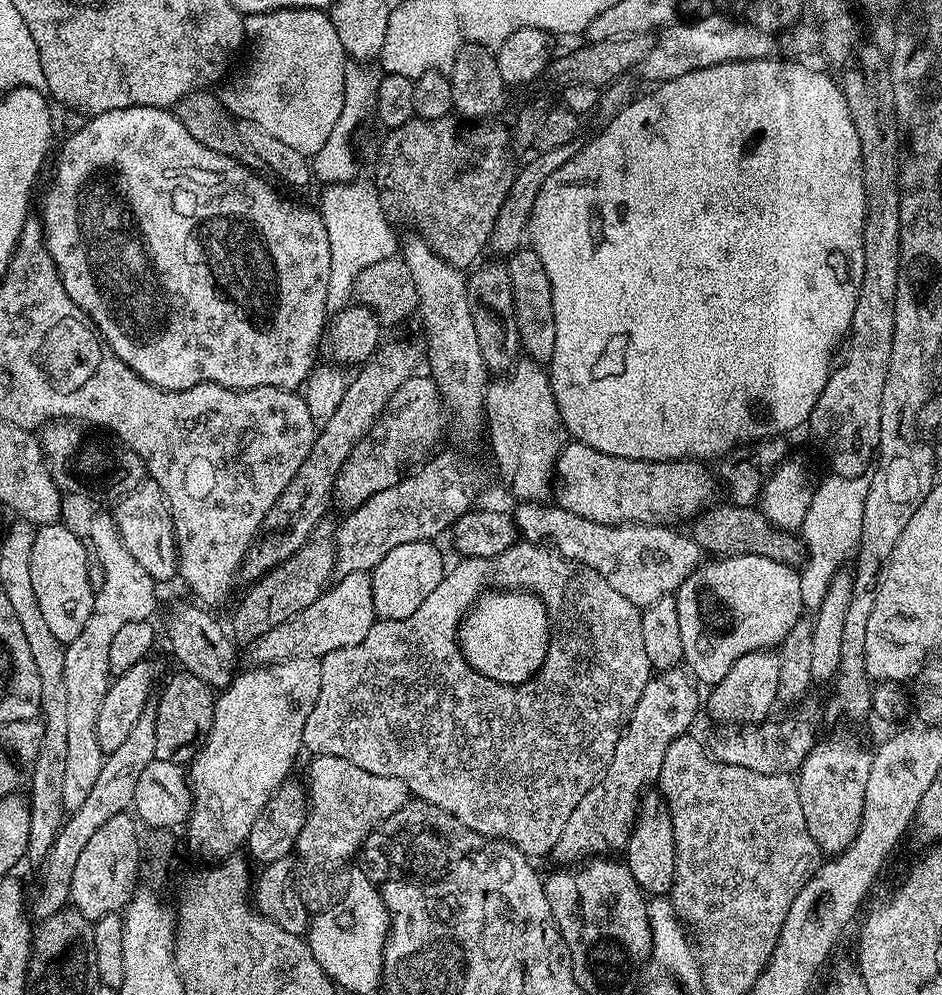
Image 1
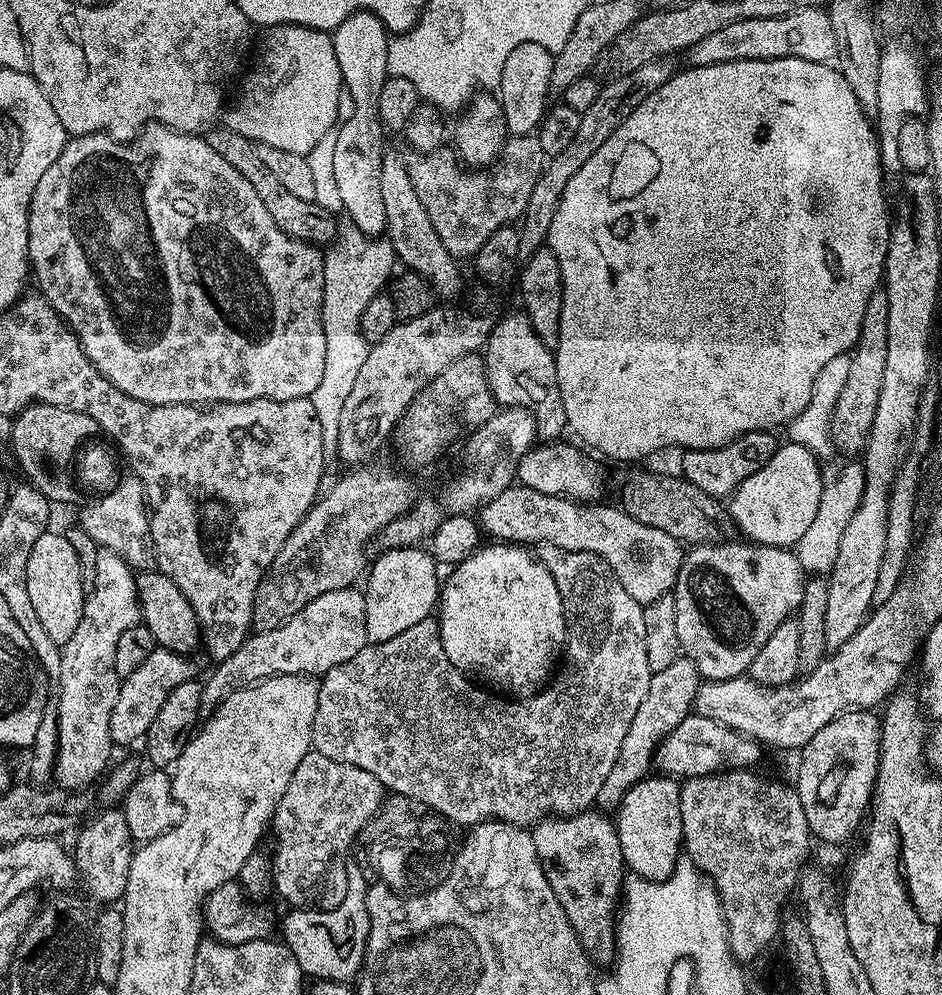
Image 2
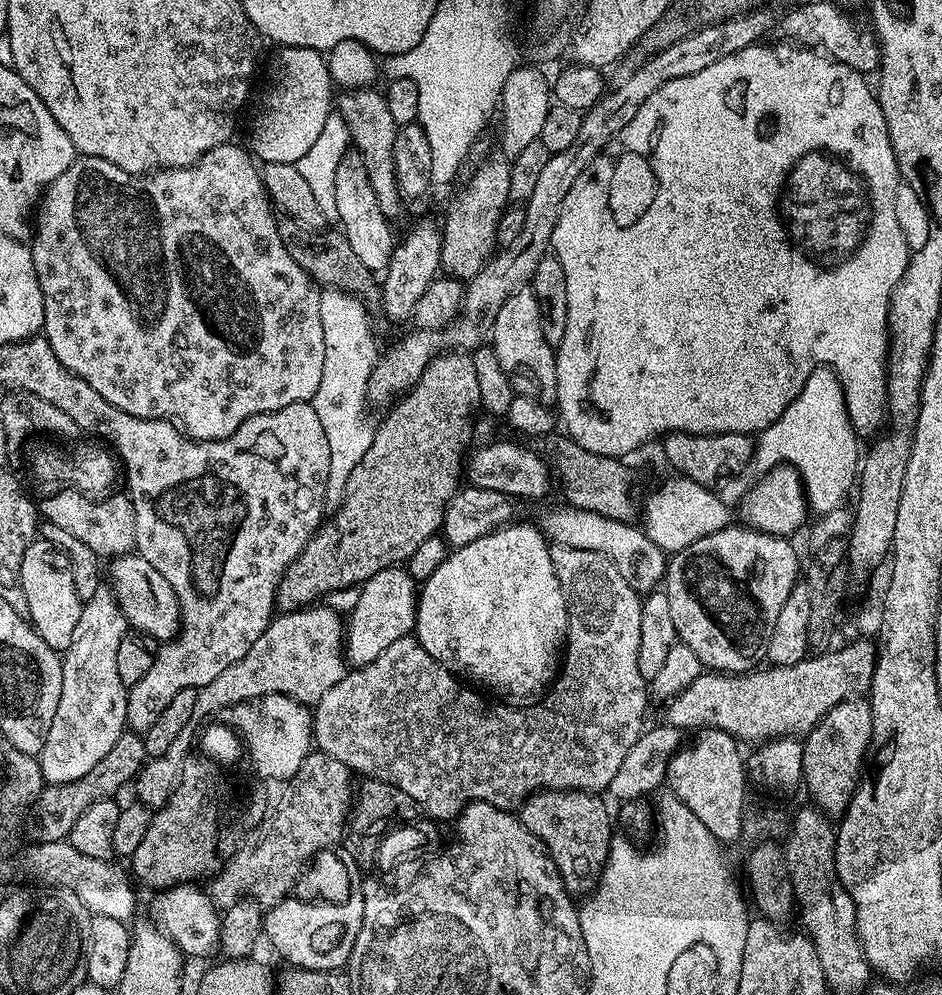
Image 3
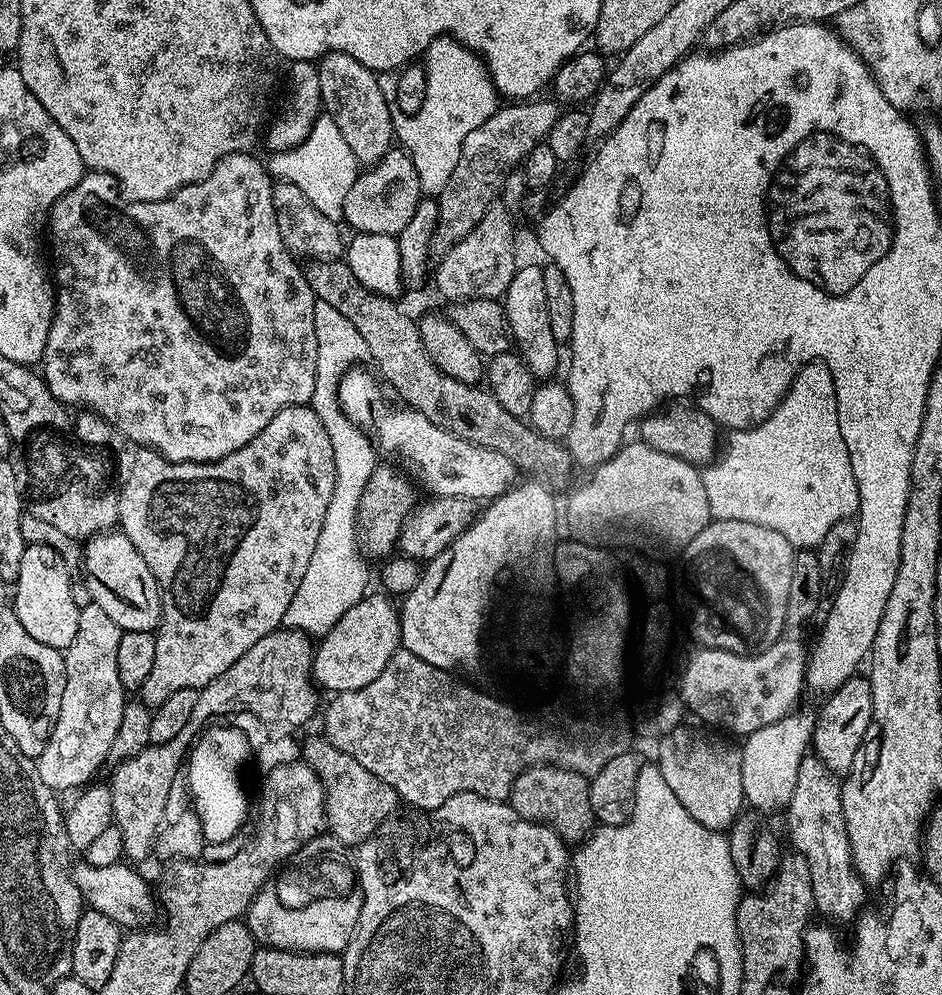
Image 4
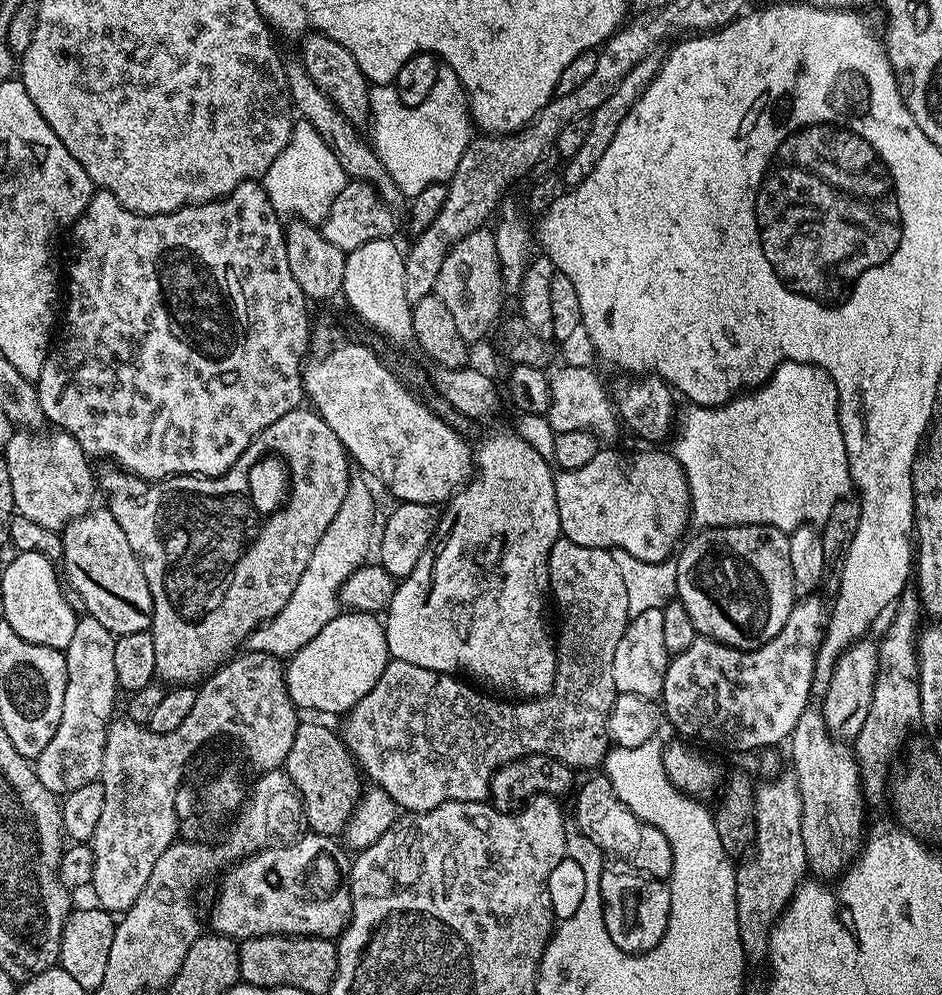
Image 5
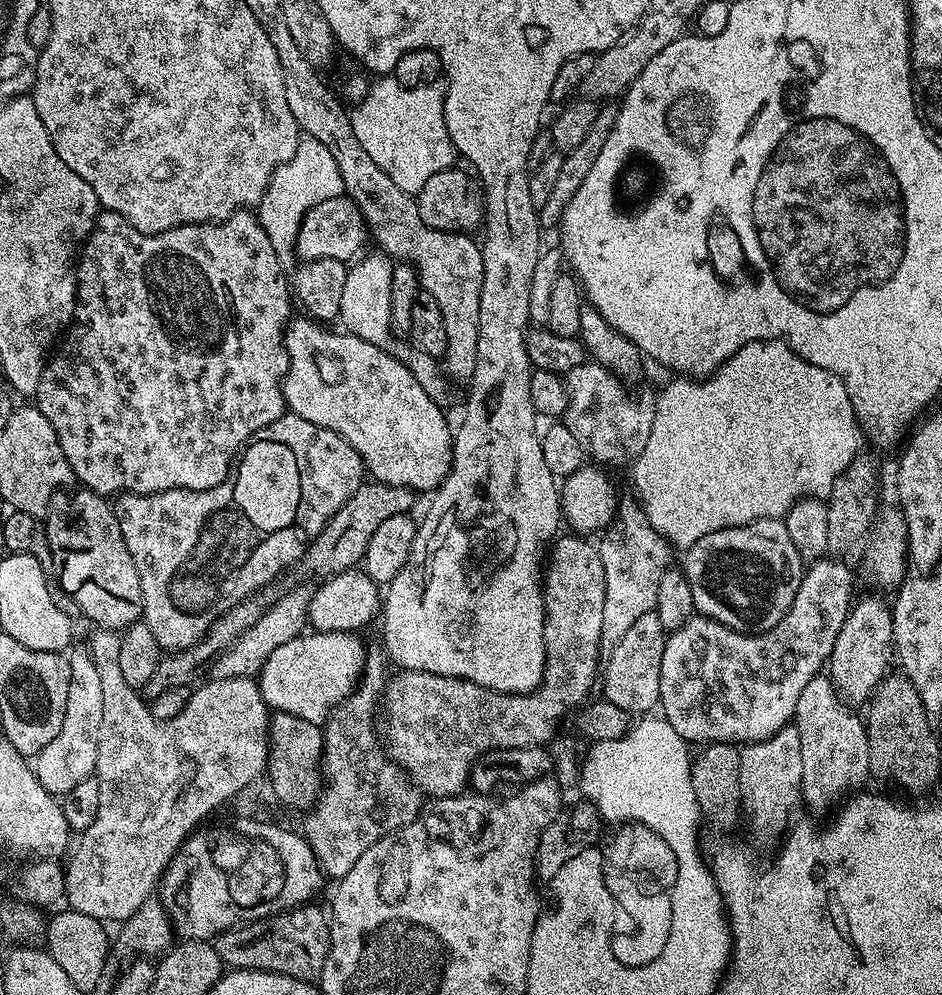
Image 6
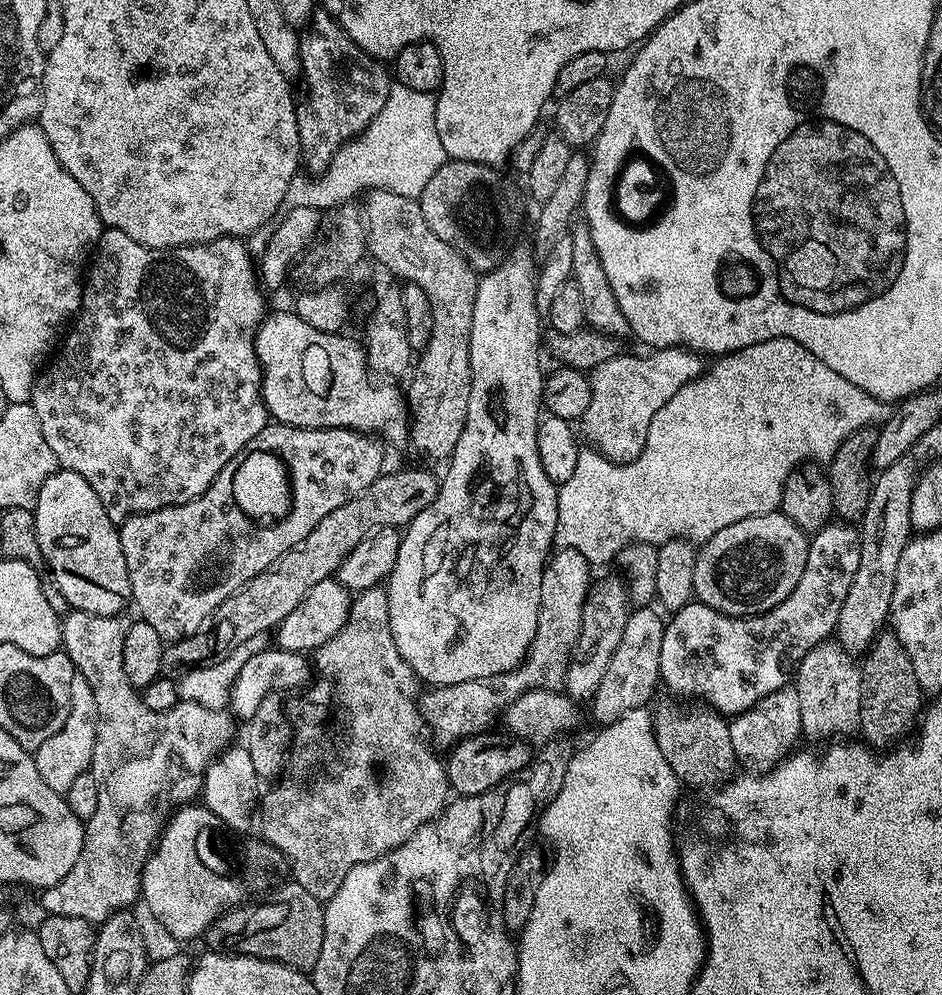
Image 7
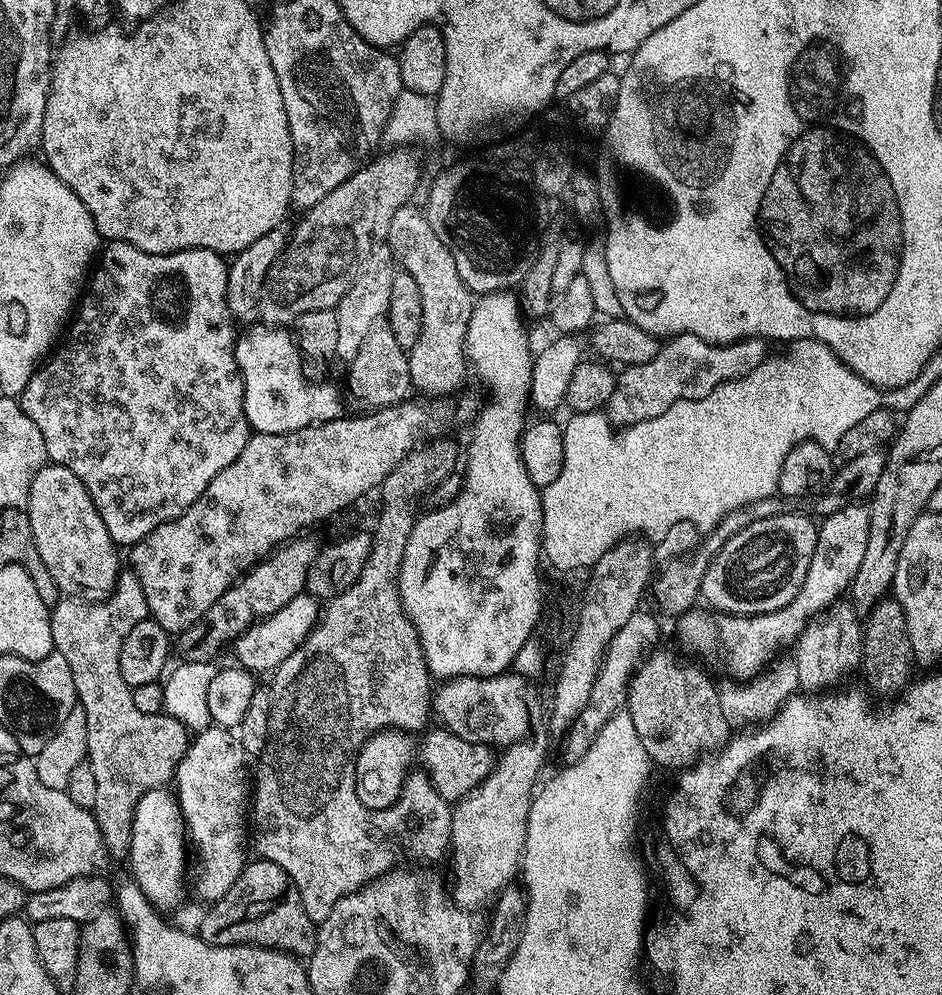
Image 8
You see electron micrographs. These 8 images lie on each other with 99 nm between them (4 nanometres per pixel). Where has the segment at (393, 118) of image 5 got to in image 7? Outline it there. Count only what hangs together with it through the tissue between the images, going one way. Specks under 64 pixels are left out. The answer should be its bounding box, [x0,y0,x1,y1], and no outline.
[336,83,448,200]

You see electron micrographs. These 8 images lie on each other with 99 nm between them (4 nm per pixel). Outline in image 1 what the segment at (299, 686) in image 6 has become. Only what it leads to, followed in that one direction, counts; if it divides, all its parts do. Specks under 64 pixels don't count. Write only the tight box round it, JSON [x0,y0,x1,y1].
[372,540,446,620]

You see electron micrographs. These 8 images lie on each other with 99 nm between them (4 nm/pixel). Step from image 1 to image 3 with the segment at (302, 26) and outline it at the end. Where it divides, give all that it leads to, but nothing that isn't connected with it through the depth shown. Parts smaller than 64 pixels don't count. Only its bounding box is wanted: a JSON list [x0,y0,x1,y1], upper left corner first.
[246,47,334,165]

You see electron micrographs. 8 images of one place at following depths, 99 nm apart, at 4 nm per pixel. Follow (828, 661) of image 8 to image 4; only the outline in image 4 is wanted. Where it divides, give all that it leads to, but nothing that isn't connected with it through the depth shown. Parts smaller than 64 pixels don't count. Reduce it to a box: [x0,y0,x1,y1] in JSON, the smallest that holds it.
[786,754,866,925]

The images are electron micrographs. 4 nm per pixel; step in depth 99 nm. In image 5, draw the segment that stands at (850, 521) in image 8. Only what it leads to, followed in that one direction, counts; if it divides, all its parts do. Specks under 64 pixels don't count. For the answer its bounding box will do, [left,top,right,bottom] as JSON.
[662,594,830,752]

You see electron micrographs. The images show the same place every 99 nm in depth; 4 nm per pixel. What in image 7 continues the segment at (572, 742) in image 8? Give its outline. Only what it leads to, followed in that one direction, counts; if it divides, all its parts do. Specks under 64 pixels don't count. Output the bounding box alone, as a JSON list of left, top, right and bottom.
[590,606,665,725]

